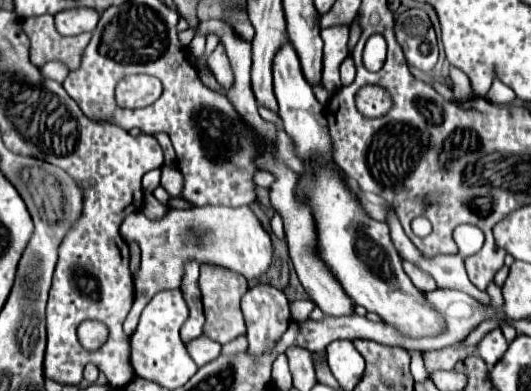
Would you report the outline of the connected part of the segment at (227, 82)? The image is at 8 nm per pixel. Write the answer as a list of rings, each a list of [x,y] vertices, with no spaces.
[[[217,46],[217,48],[215,48],[215,52],[213,52],[213,54],[209,56],[209,60],[207,60],[207,66],[209,66],[209,70],[215,74],[219,86],[221,86],[223,90],[229,90],[229,88],[233,86],[233,70],[231,70],[231,64],[229,64],[229,60],[227,60],[227,54],[225,54],[223,46]]]

